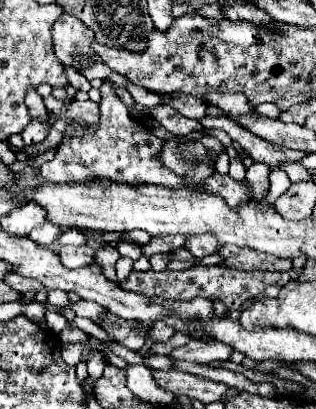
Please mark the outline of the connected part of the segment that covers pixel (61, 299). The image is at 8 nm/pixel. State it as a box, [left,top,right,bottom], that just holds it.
[47,289,69,307]

